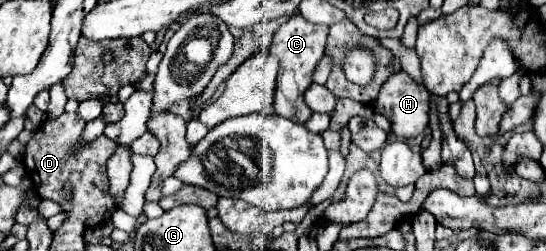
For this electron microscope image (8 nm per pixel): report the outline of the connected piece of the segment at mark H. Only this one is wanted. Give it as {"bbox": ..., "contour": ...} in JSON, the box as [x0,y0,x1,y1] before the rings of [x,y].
{"bbox":[373,71,431,139],"contour":[[[399,71],[391,75],[379,89],[377,99],[373,101],[373,107],[377,113],[389,119],[391,133],[399,139],[413,139],[425,131],[429,125],[429,109],[431,109],[431,93],[425,91],[419,83],[415,83],[405,71]]]}

